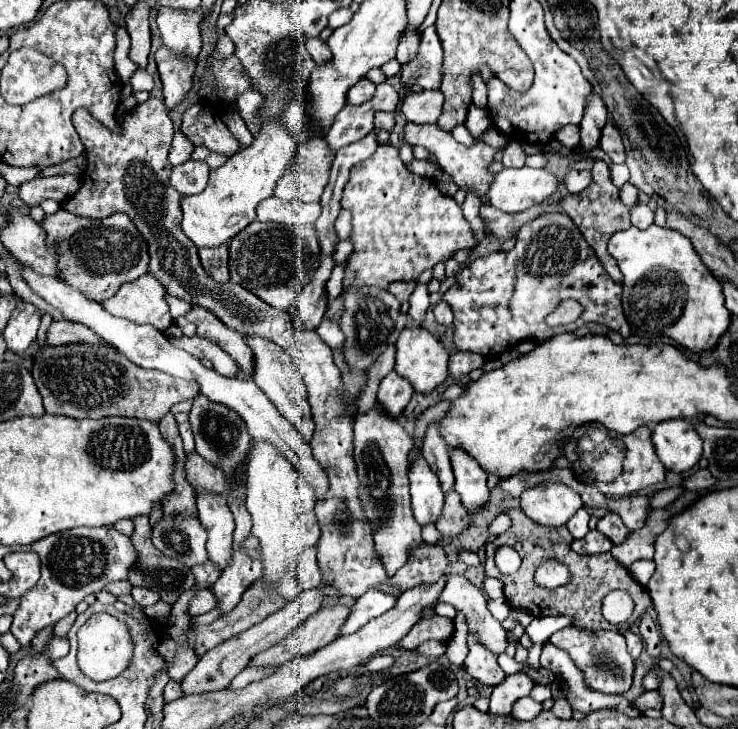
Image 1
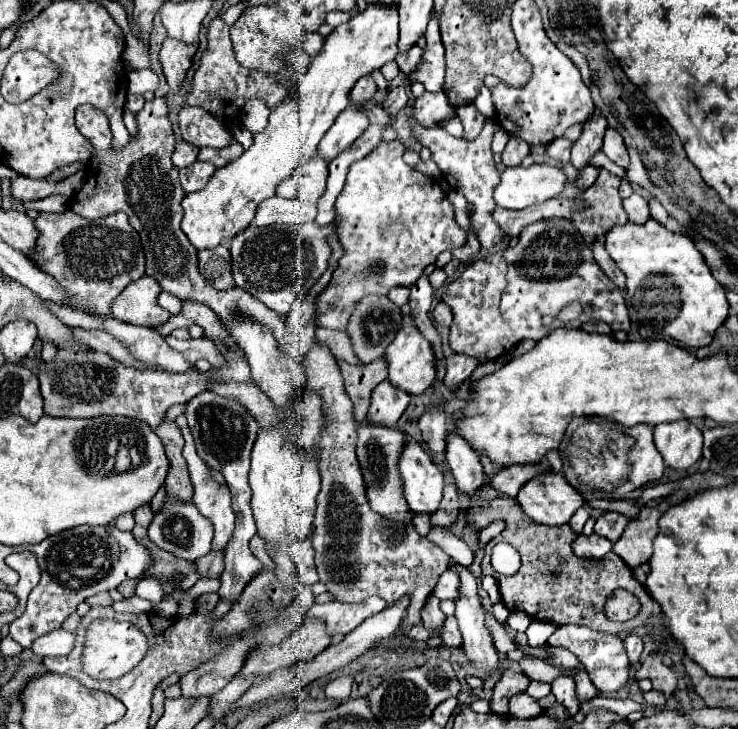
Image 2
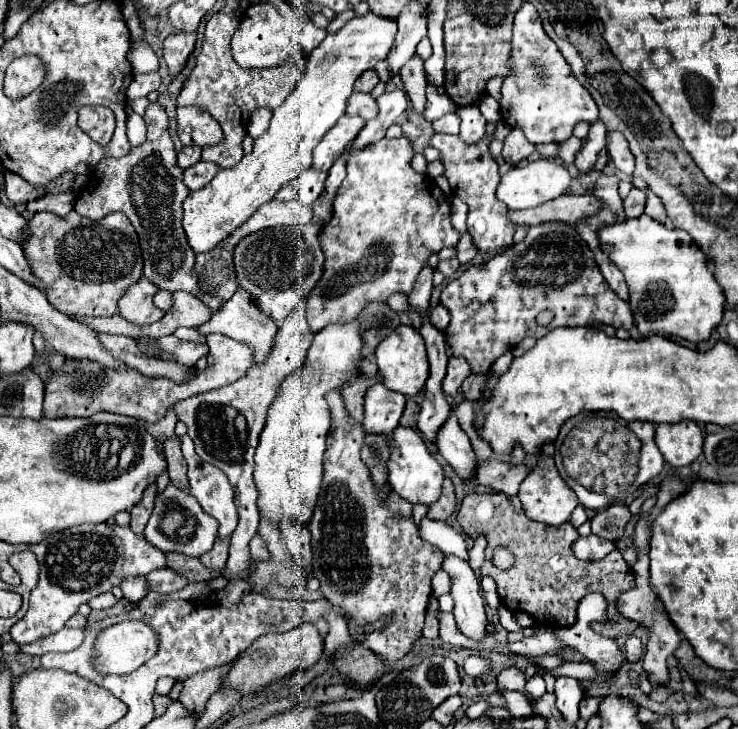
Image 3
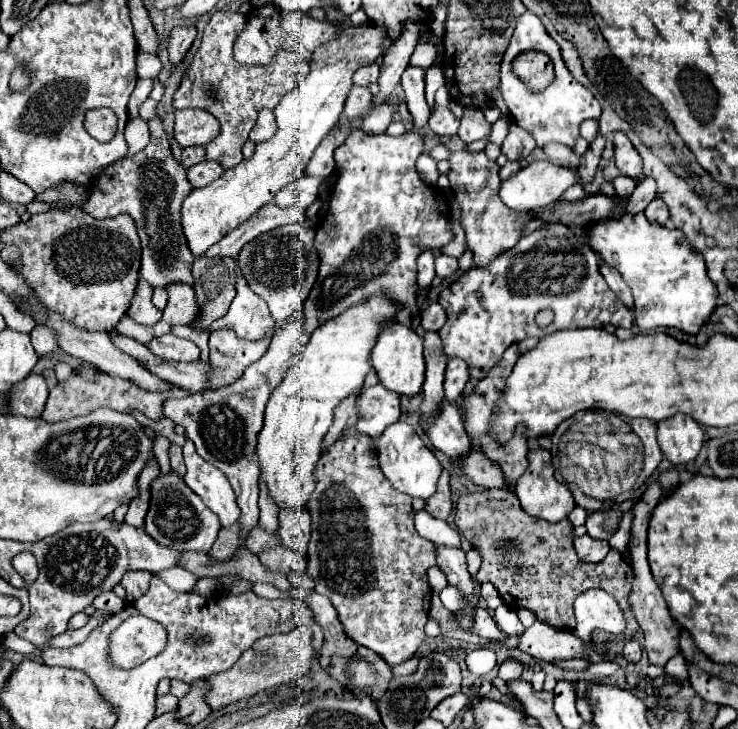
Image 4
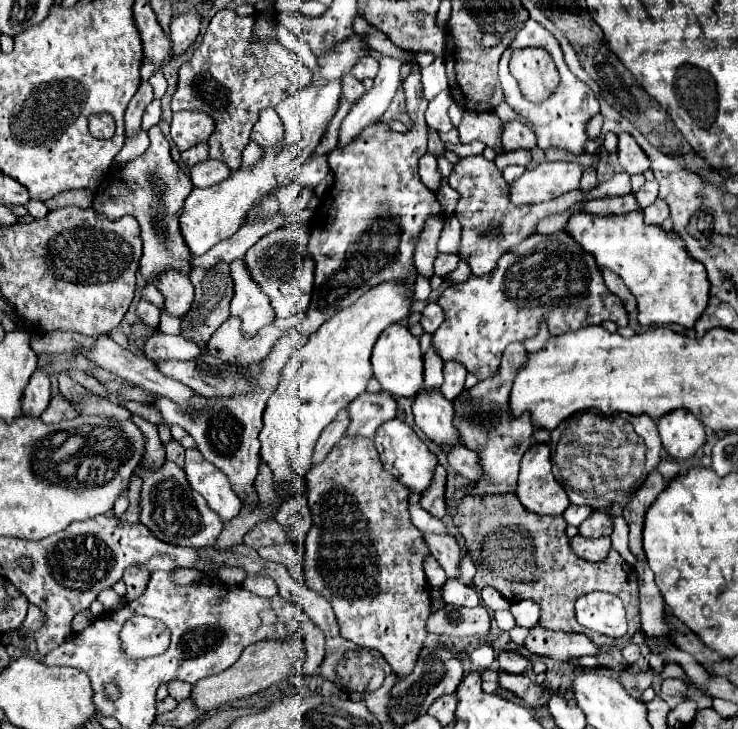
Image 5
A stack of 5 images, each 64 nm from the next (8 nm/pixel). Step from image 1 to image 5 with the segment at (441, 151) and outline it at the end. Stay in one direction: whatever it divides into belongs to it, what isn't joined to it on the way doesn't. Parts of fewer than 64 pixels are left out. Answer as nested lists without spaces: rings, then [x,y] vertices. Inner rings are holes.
[[[482,154],[468,156],[468,158],[462,158],[460,162],[456,162],[448,180],[450,180],[450,186],[454,190],[458,190],[458,194],[460,194],[460,200],[456,206],[456,218],[462,226],[460,256],[470,264],[472,274],[476,274],[476,276],[484,276],[484,274],[492,272],[492,268],[496,268],[496,262],[504,252],[516,248],[522,240],[532,236],[536,232],[536,222],[540,218],[550,216],[550,214],[562,214],[564,210],[570,210],[572,206],[576,206],[582,200],[594,200],[594,198],[602,198],[602,196],[626,196],[632,192],[630,176],[626,172],[620,172],[612,180],[608,180],[588,192],[580,192],[576,188],[576,192],[566,192],[564,196],[558,196],[556,200],[550,200],[550,202],[532,204],[532,206],[514,206],[508,200],[508,184],[502,178],[502,172],[496,168],[494,162],[488,162]],[[484,220],[488,220],[488,224],[492,224],[492,230],[486,230]]]

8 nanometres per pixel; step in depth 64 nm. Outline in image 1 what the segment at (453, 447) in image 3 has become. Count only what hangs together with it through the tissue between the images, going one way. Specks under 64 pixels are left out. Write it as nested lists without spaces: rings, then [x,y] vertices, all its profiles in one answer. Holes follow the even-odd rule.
[[[452,450],[450,460],[456,476],[454,490],[460,494],[464,508],[468,512],[478,512],[486,508],[490,500],[490,490],[486,486],[486,472],[472,456],[468,456],[462,450]]]

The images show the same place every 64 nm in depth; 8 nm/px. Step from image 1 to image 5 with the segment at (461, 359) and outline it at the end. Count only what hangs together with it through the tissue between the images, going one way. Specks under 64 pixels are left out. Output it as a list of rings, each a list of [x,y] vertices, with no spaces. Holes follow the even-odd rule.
[[[446,362],[444,364],[444,384],[442,384],[442,396],[446,400],[454,400],[464,390],[468,370],[464,370],[464,364],[460,362]]]

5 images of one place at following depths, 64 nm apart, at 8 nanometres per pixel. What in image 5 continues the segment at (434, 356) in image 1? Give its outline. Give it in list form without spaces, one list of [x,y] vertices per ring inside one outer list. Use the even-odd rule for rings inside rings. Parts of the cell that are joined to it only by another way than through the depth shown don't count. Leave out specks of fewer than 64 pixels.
[[[392,324],[392,328],[386,328],[372,352],[372,368],[374,368],[374,378],[380,382],[380,386],[394,394],[394,396],[414,396],[424,382],[424,366],[422,366],[422,356],[420,356],[420,340],[410,334],[406,324]]]

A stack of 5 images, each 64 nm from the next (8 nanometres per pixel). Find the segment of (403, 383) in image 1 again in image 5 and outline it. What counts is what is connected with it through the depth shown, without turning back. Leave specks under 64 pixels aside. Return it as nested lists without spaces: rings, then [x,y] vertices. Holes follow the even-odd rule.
[[[384,390],[380,392],[364,392],[356,396],[356,400],[348,406],[352,422],[346,430],[348,436],[366,436],[374,438],[376,428],[384,424],[384,420],[396,418],[396,398]]]

